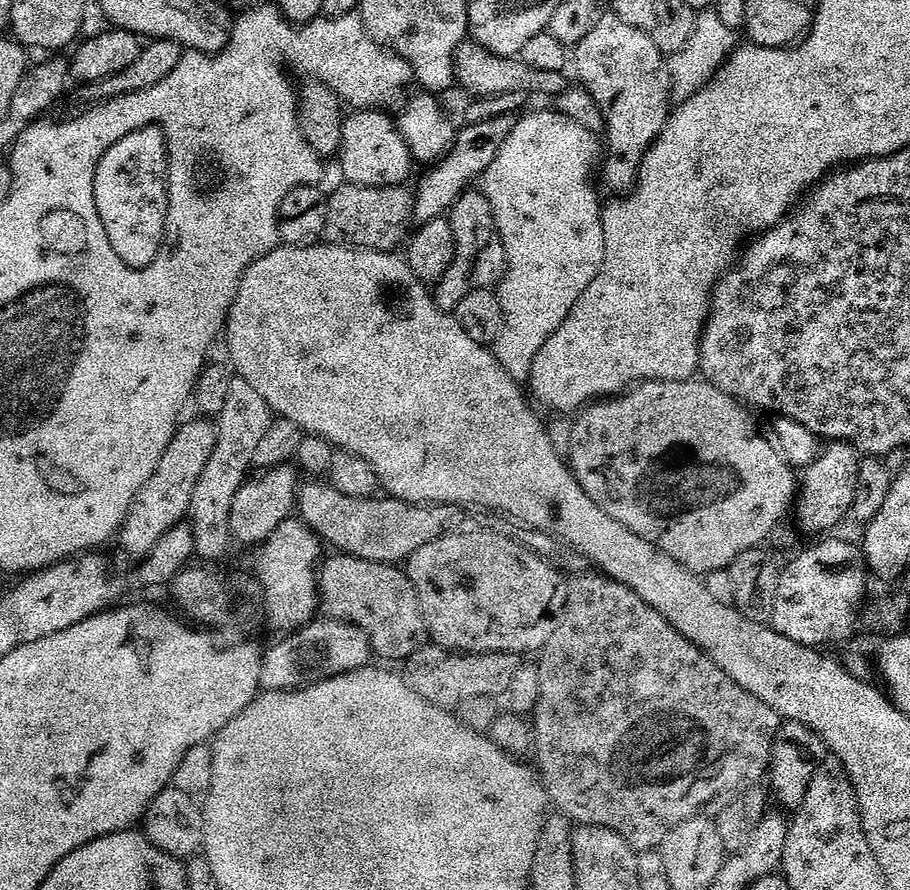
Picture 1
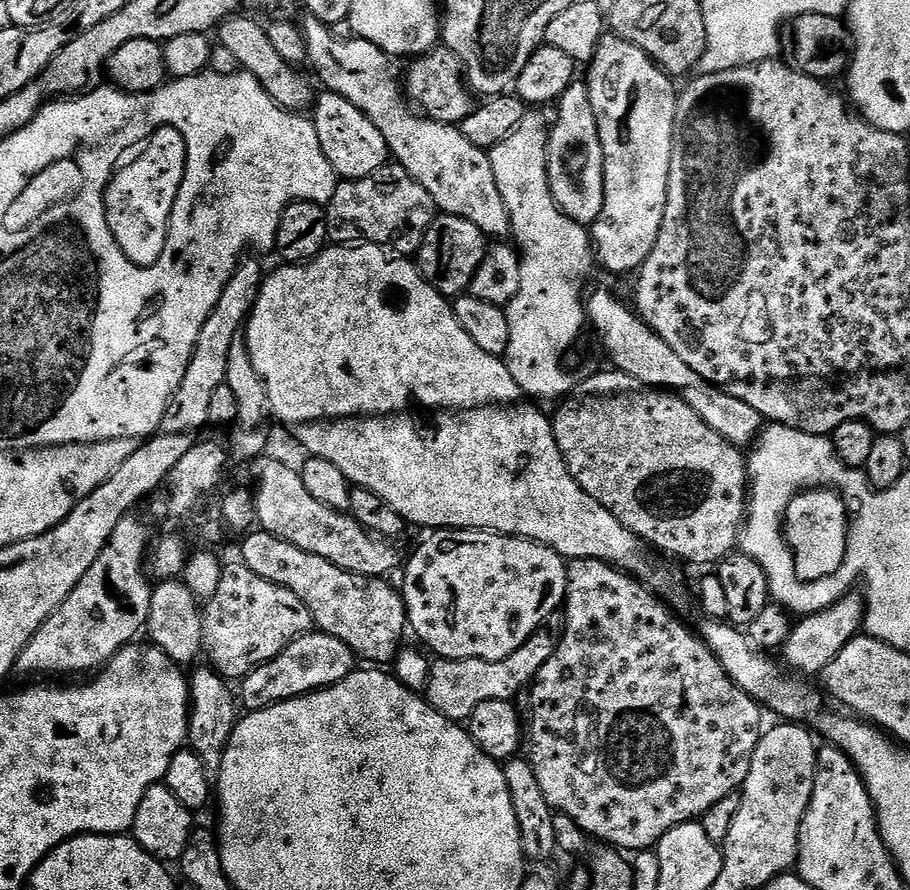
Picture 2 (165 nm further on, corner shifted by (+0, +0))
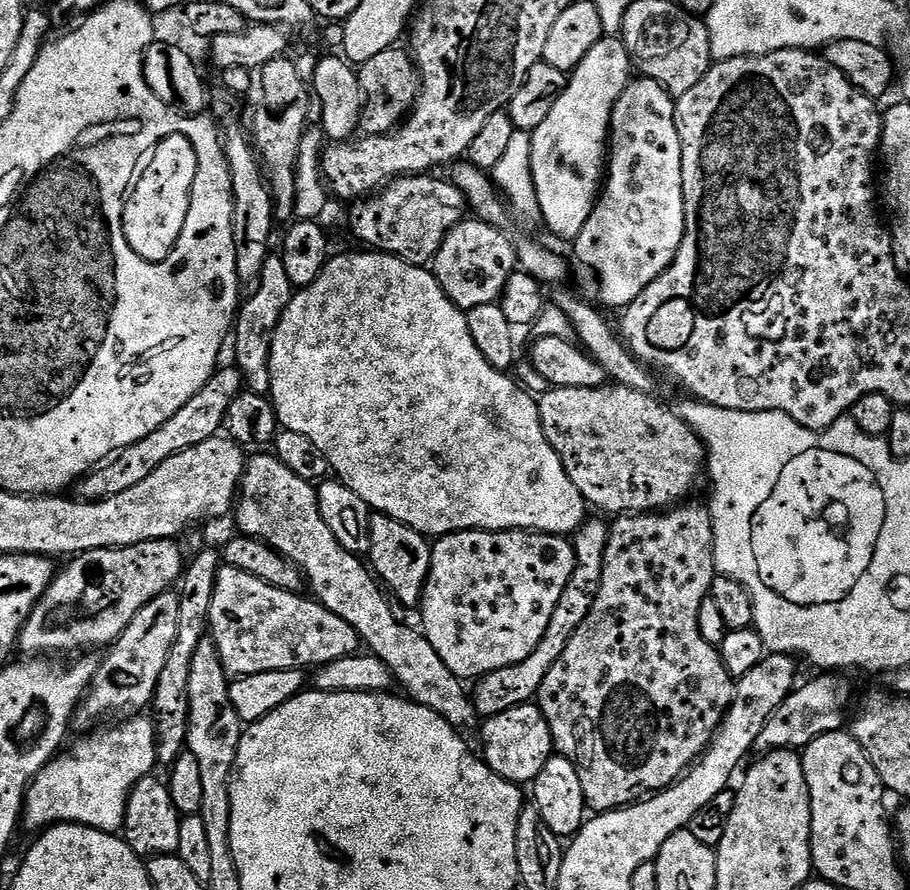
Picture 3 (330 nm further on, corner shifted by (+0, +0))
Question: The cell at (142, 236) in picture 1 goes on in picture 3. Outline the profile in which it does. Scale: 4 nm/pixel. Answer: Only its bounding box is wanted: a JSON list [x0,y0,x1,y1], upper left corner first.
[124,136,198,264]

